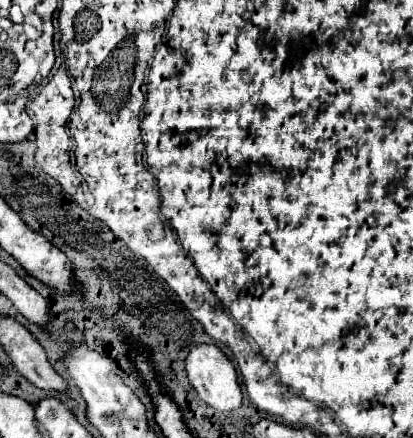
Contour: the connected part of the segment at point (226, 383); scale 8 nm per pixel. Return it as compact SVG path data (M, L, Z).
M199 344L193 346L185 360L185 370L189 376L191 386L197 390L199 398L205 400L209 406L213 406L219 412L231 412L241 406L241 386L237 382L237 372L233 364L227 360L227 356L215 346L215 344Z

